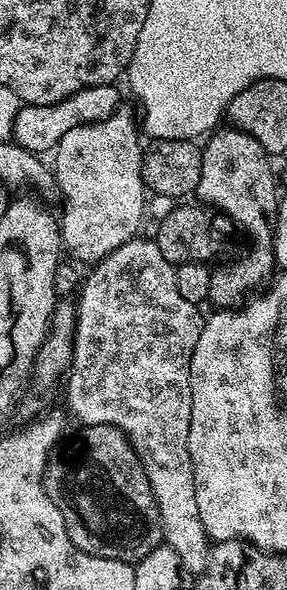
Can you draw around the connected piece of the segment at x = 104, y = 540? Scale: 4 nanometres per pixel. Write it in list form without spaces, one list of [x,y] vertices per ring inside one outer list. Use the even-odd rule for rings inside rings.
[[[92,423],[82,430],[82,507],[78,503],[65,504],[62,516],[66,522],[66,531],[82,551],[90,555],[99,555],[105,559],[119,559],[131,565],[137,564],[152,553],[152,549],[163,546],[162,522],[160,509],[156,505],[156,497],[152,493],[152,485],[148,481],[148,473],[144,473],[144,465],[134,452],[130,438],[119,427]]]

